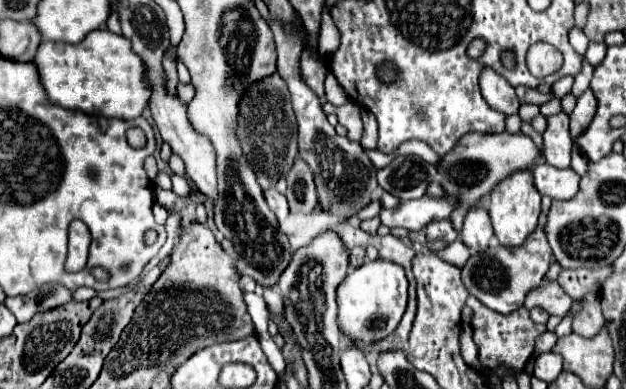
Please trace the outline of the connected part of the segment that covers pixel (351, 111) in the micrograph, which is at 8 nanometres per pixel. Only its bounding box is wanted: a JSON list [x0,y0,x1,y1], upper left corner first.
[323,102,362,141]

